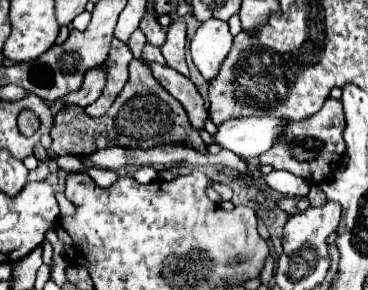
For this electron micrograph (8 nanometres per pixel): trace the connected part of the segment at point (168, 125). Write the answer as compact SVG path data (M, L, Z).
M133 59L129 65L129 81L123 91L117 95L113 107L105 117L81 117L81 109L77 105L65 105L55 115L53 125L53 145L51 151L55 155L79 155L85 157L97 149L109 145L137 145L137 147L153 147L157 143L183 139L193 149L207 153L205 143L199 139L199 131L189 123L185 109L177 99L173 99L165 89L155 81L149 67L143 61Z

